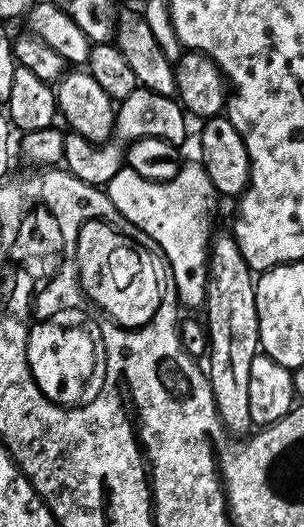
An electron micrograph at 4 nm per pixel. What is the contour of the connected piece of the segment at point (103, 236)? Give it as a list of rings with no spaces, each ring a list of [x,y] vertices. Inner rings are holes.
[[[112,214],[86,221],[76,231],[74,242],[76,249],[75,270],[78,272],[78,287],[88,299],[92,298],[109,320],[123,325],[125,328],[139,328],[151,321],[163,302],[164,295],[170,290],[170,272],[164,254],[153,239],[146,233],[126,221],[126,217]]]

